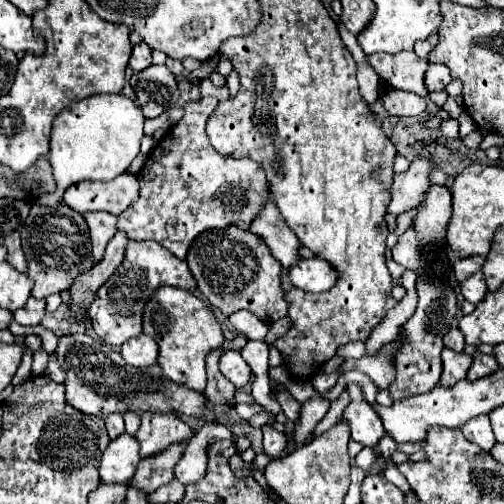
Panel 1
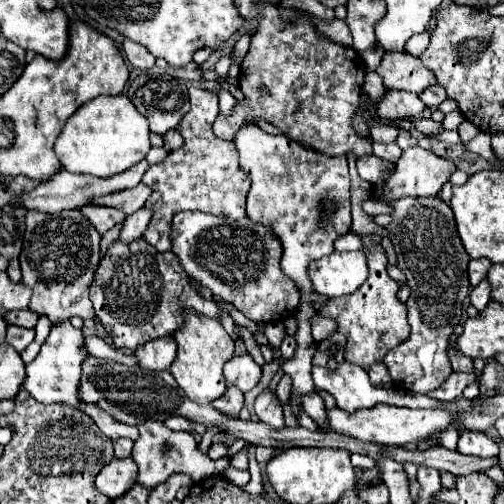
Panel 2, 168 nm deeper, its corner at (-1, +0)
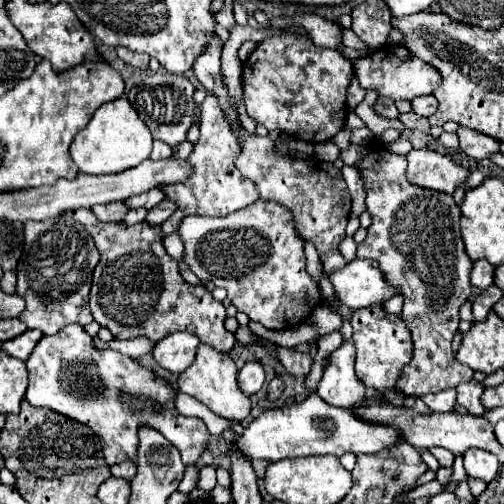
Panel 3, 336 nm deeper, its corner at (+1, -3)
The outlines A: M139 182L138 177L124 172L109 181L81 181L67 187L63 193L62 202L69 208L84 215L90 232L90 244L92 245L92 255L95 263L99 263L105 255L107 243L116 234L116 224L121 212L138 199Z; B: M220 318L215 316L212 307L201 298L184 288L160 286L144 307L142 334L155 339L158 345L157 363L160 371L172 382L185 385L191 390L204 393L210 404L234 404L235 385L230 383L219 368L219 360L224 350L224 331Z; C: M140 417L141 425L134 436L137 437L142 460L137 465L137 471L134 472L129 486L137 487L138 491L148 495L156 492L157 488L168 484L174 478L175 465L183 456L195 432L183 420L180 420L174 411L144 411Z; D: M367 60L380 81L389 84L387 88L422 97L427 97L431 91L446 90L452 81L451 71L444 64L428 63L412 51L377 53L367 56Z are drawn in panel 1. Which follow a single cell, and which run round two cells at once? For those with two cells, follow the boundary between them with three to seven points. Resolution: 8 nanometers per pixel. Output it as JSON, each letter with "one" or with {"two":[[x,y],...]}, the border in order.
{"A":{"two":[[83,214],[87,211],[99,210],[118,216]]},"B":{"two":[[221,347],[212,350],[205,357],[206,383],[204,392]]},"C":{"two":[[189,439],[177,442],[157,454],[142,458]]},"D":{"two":[[428,63],[423,75],[423,83],[428,92]]}}

